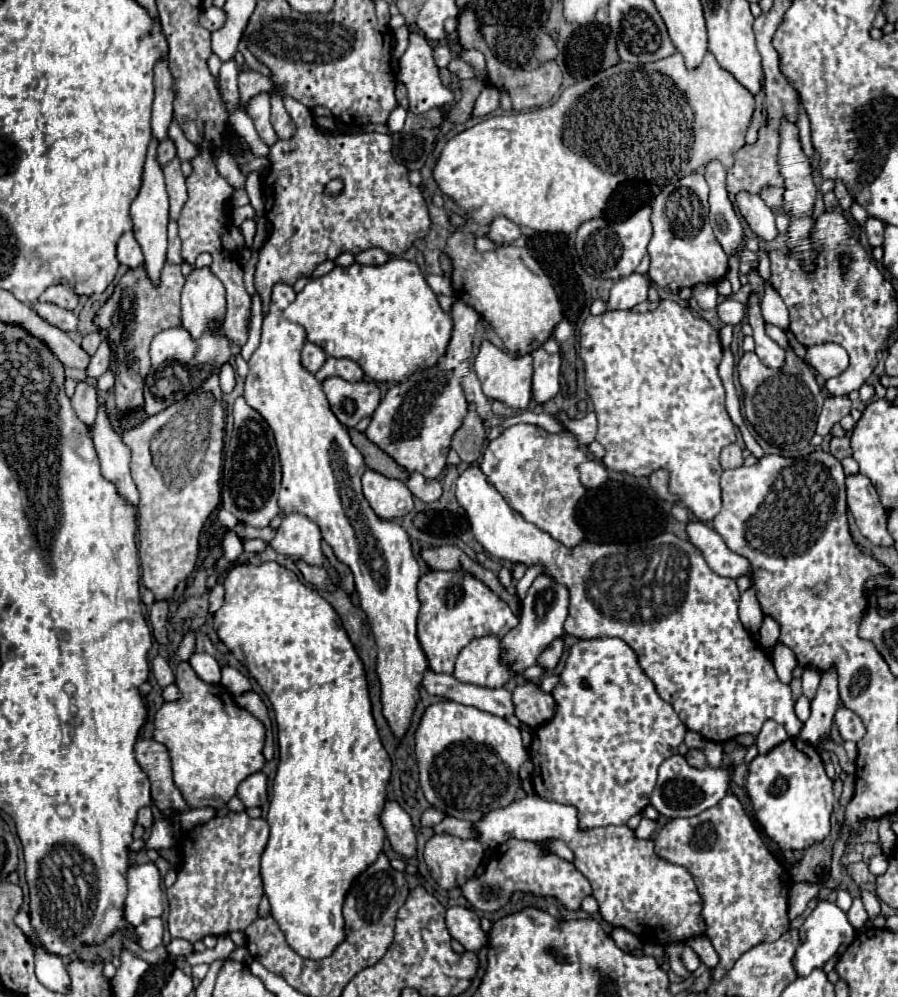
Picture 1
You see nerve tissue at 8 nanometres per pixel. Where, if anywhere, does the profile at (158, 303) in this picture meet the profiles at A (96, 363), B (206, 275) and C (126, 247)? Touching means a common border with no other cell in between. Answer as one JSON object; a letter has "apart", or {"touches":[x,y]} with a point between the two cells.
{"A":{"touches":[110,352]},"B":{"touches":[180,300]},"C":{"touches":[136,266]}}

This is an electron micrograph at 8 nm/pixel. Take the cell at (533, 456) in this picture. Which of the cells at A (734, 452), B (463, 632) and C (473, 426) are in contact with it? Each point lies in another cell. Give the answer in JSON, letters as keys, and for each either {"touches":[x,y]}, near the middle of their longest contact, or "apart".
{"A":"apart","B":"apart","C":{"touches":[482,451]}}

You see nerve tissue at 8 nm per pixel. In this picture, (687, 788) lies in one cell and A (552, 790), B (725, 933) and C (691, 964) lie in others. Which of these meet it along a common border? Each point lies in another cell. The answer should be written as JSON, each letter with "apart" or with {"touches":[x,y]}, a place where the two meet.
{"A":{"touches":[657,775]},"B":{"touches":[699,813]},"C":"apart"}

